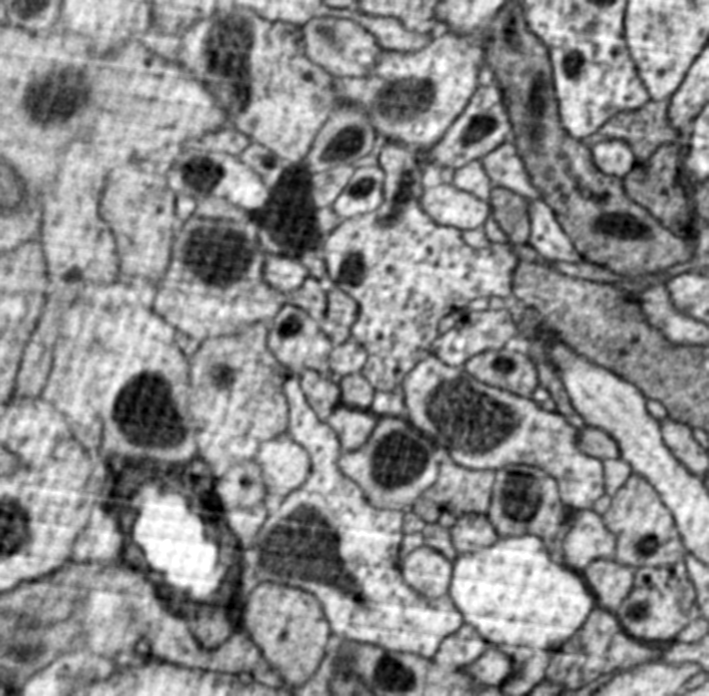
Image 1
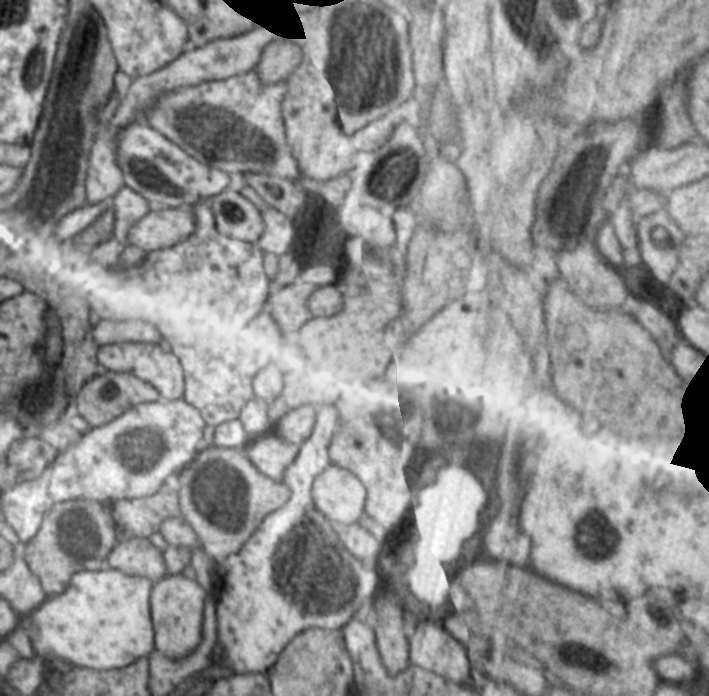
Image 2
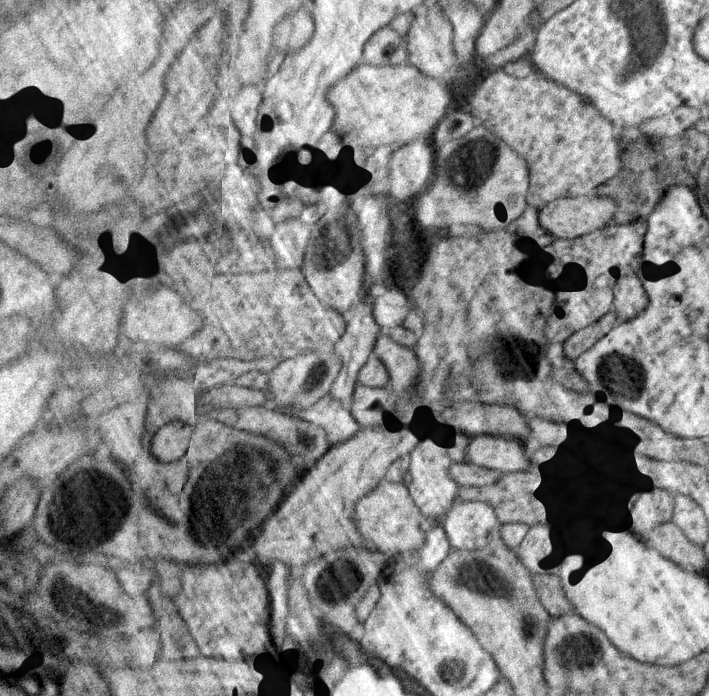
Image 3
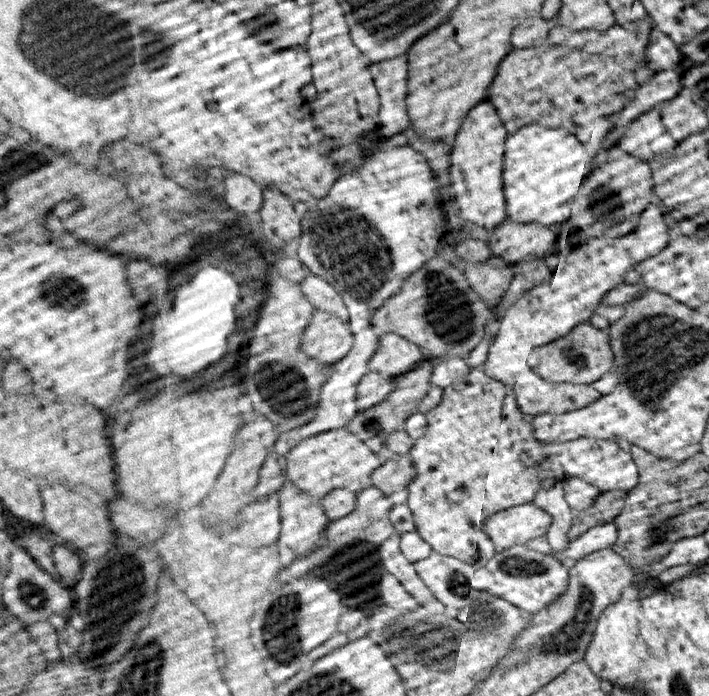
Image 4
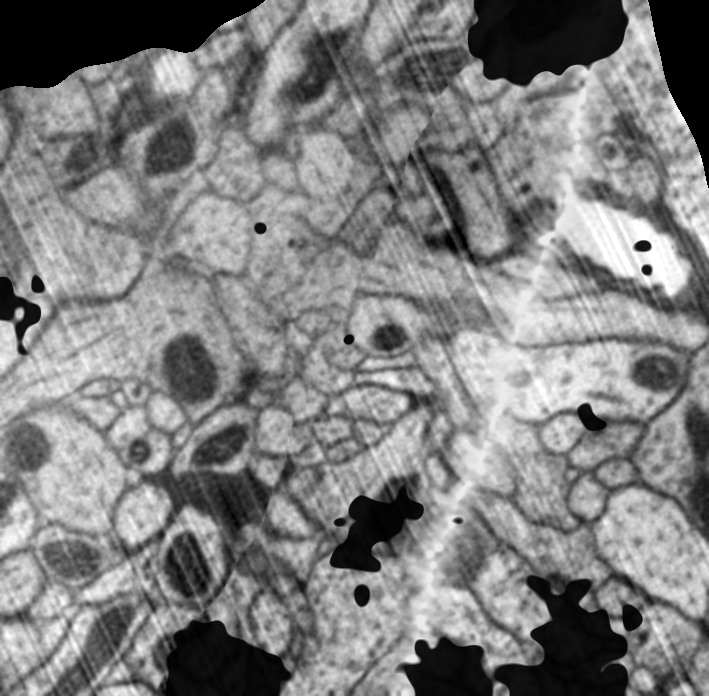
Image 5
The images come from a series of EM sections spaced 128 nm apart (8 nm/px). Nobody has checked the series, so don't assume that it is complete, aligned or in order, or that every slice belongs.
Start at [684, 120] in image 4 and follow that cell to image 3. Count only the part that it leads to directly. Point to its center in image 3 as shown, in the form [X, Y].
[655, 507]

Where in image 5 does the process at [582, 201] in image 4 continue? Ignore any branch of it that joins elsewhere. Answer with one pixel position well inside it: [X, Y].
[570, 556]

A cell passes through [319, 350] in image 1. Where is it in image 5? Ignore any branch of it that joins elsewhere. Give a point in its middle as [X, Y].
[279, 432]

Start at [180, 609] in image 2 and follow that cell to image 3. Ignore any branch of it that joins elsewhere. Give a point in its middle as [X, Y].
[471, 526]

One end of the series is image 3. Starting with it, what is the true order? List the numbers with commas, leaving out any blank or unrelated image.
3, 5, 1, 2, 4

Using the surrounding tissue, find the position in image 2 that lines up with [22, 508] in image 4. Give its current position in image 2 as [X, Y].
[644, 309]

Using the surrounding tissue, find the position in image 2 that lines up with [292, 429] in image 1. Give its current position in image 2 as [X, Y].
[316, 466]

